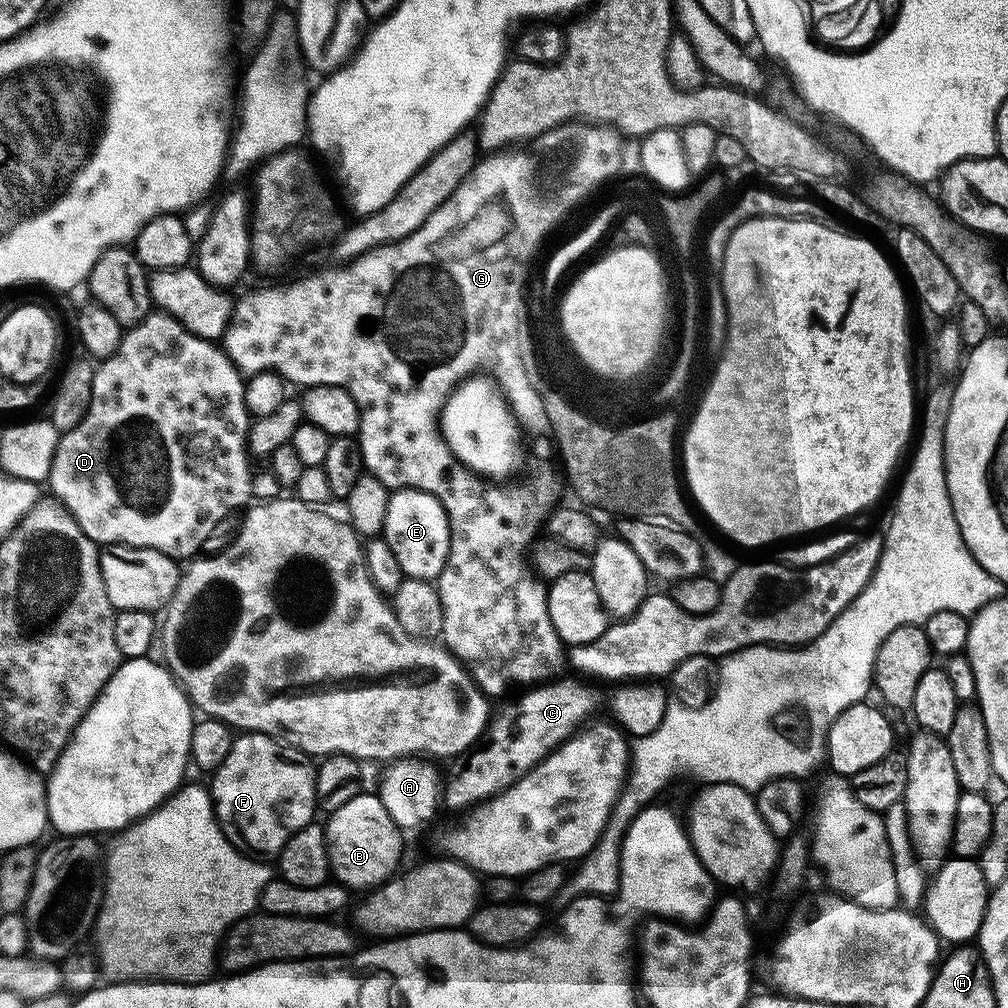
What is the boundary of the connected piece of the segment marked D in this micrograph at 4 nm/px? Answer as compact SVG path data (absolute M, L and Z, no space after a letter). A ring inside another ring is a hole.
M159 310L153 311L141 324L127 329L121 335L120 346L115 354L107 357L97 367L92 387L92 401L82 422L78 422L78 426L63 433L56 447L54 462L47 479L47 483L52 484L51 495L64 504L78 524L82 526L85 534L91 540L95 540L97 545L127 544L129 548L153 548L155 552L161 552L173 558L195 557L199 553L196 551L211 538L212 531L223 522L226 516L231 514L232 508L242 507L243 509L252 500L252 472L250 467L248 468L250 457L246 447L250 417L248 408L244 405L244 385L245 381L241 373L233 367L223 347L203 340L192 332L187 332L173 316L165 316ZM184 440L192 440L193 446L201 448L204 453L194 453L192 461L188 457L188 448L184 445ZM195 463L204 463L204 476L196 469Z

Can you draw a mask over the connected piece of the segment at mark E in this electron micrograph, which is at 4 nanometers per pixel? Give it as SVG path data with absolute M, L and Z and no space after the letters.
M413 488L393 491L388 497L386 522L382 539L394 550L398 566L402 566L405 577L414 580L435 581L442 574L450 550L448 516L434 496Z

